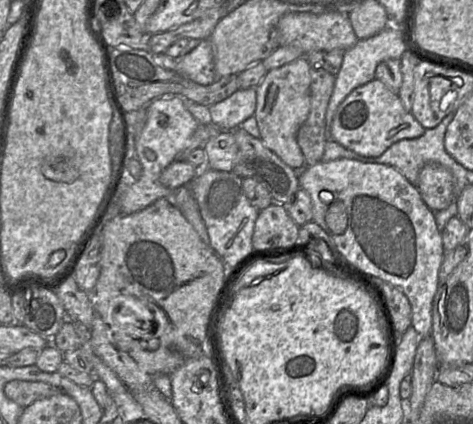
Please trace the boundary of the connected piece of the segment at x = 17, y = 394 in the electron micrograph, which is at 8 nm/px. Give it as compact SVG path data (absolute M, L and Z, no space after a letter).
M12 380L4 386L6 397L26 408L37 400L65 394L60 388L44 382Z

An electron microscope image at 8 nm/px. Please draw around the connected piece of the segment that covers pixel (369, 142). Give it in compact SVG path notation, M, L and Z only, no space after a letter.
M374 79L354 89L338 106L331 124L331 138L363 157L375 158L394 143L418 138L425 130L411 112L406 111L398 94Z

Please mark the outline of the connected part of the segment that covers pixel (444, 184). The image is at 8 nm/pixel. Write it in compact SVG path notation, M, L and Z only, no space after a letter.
M426 164L419 172L416 187L433 212L446 209L453 201L454 178L439 164Z

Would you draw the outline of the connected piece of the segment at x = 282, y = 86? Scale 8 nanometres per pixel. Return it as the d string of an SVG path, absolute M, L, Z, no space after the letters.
M305 57L269 70L256 87L254 117L260 131L260 139L292 169L305 165L304 155L297 143L297 132L310 111L311 67Z

